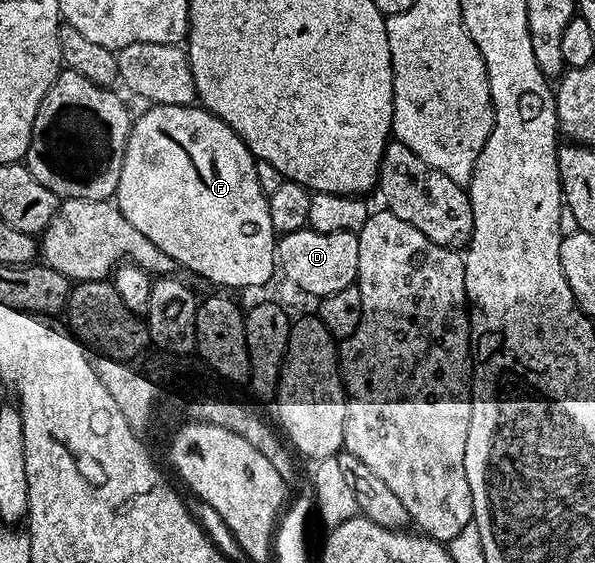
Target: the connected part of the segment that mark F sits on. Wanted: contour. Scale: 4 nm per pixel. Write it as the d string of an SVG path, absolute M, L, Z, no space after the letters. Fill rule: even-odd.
M158 103L146 106L144 109L146 111L138 119L136 116L132 120L129 136L127 137L127 149L123 153L123 169L119 173L119 185L117 186L115 202L118 209L123 213L123 217L127 217L127 221L131 221L131 225L135 225L135 229L139 229L139 233L143 233L143 237L147 237L147 241L159 245L159 249L163 249L163 253L167 253L167 257L171 257L174 264L181 266L182 263L187 270L194 271L197 275L202 275L209 282L219 283L223 286L220 288L263 286L272 277L273 271L275 275L278 236L271 225L269 196L265 195L260 188L259 180L256 176L257 160L249 152L248 145L219 116L213 115L200 105L184 107L183 105L163 105Z

